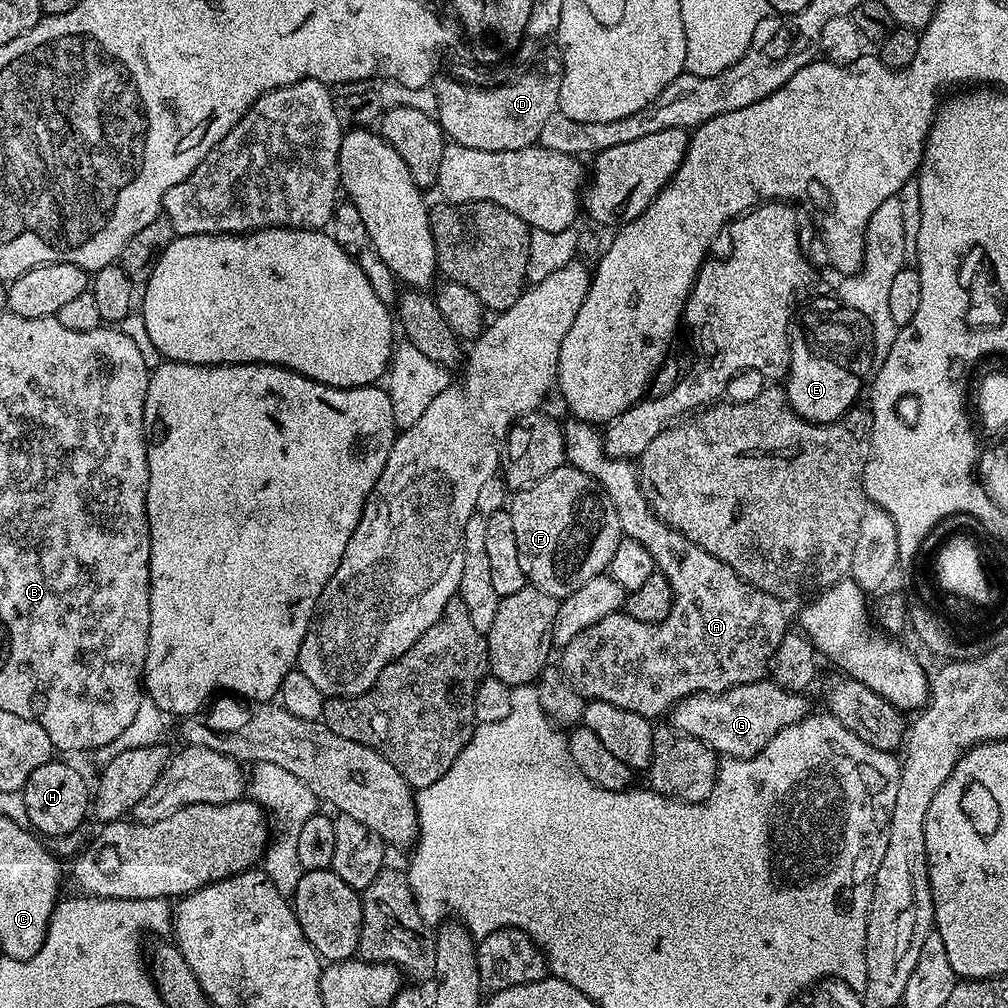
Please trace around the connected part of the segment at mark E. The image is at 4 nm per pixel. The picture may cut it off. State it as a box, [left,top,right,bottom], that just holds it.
[784,338,862,424]

